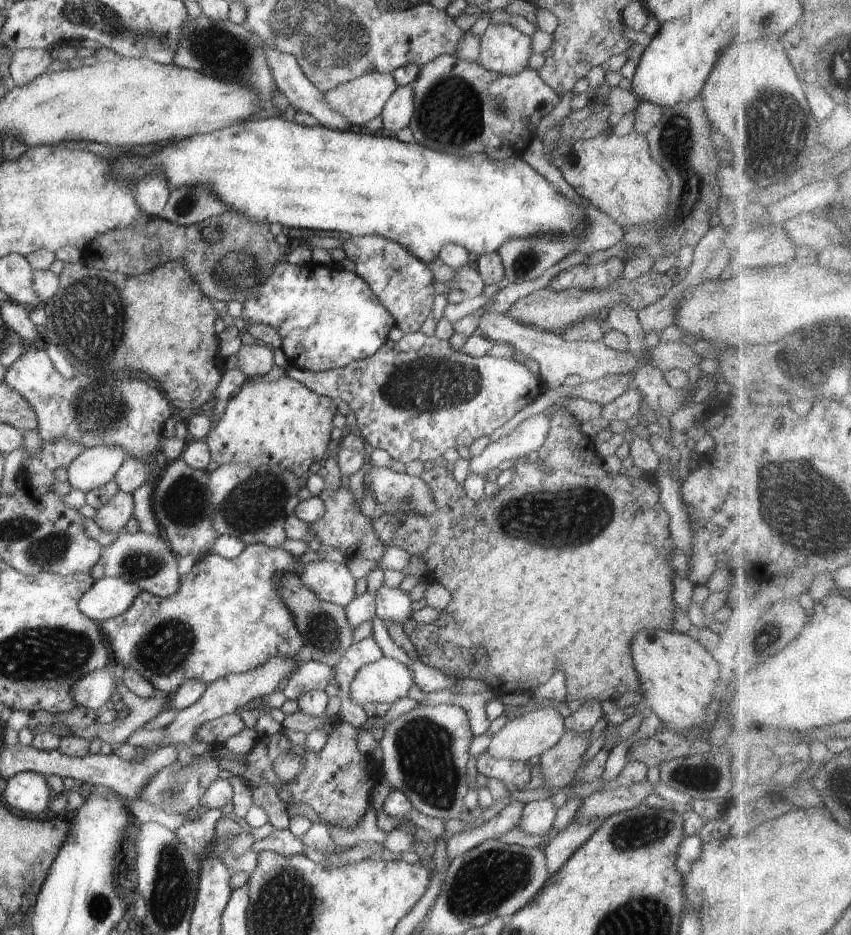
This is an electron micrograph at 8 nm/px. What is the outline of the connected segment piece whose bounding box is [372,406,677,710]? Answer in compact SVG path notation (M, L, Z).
M561 406L560 410L552 412L550 416L550 430L548 438L539 448L537 455L532 458L517 458L513 464L513 479L505 488L498 489L495 495L485 495L478 502L466 494L463 485L454 478L452 472L444 464L433 464L426 467L421 474L422 480L429 486L430 492L436 502L436 510L428 514L382 514L372 519L372 528L382 540L385 547L398 547L405 549L410 556L422 556L426 564L424 580L440 583L451 594L448 608L430 624L417 623L410 618L403 624L406 636L416 647L421 661L446 676L452 678L476 678L486 682L494 692L512 694L520 690L530 690L534 686L544 684L556 670L565 674L567 686L566 702L570 709L575 709L586 700L616 700L620 694L626 692L640 693L640 680L632 662L632 636L642 630L673 630L674 610L677 604L672 599L674 584L674 567L670 558L674 556L675 544L669 529L669 514L660 504L660 490L656 483L646 476L631 477L626 474L610 474L602 469L602 458L595 452L595 442L580 430L581 423Z

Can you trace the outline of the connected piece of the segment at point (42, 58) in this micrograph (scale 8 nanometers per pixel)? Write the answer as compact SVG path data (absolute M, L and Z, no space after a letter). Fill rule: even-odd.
M24 48L16 50L8 64L11 86L21 87L44 74L52 62L47 50Z

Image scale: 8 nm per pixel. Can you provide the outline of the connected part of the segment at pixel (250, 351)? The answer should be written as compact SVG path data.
M264 343L242 345L236 356L238 358L236 369L242 370L250 378L264 376L274 366L274 348Z

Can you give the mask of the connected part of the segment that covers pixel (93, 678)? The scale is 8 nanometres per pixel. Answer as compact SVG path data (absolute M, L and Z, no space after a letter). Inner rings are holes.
M113 662L78 678L70 688L71 702L76 702L76 706L92 708L96 712L103 710L122 676L122 666Z

